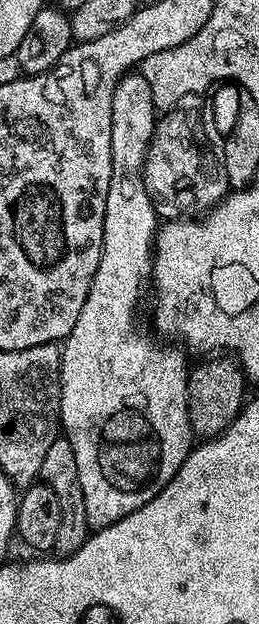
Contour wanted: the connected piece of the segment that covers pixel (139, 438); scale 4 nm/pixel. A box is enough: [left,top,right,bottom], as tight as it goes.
[60,72,196,528]

